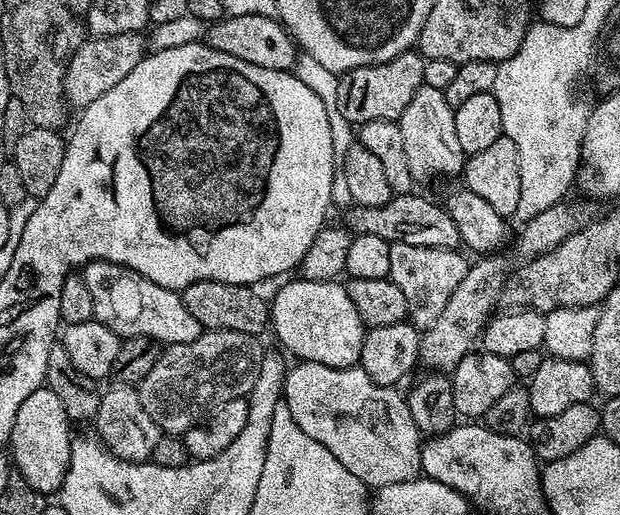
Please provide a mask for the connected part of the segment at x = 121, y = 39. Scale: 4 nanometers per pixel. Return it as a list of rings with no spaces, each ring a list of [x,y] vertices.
[[[129,32],[128,34],[116,34],[115,36],[96,36],[83,39],[81,46],[76,50],[76,54],[70,60],[70,65],[66,71],[66,81],[64,90],[67,101],[81,110],[88,107],[100,94],[108,94],[116,82],[128,78],[132,70],[142,57],[147,55],[148,40],[142,32]]]

